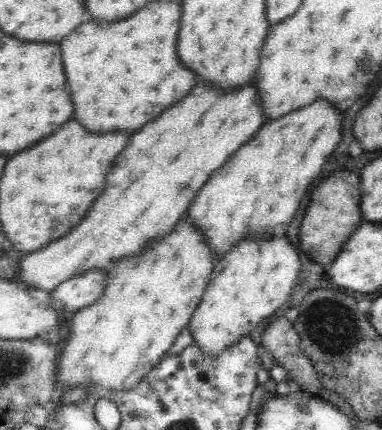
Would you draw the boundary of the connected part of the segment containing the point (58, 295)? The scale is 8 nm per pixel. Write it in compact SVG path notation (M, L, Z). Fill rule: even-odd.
M97 269L77 275L62 282L50 294L51 305L57 312L73 312L91 306L104 294L106 272Z

